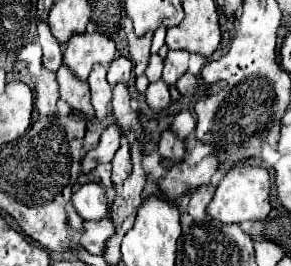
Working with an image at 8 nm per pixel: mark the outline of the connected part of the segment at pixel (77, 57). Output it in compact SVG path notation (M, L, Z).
M83 33L83 35L73 35L63 51L63 63L77 75L77 79L87 81L93 65L109 65L115 57L115 43L99 33Z

